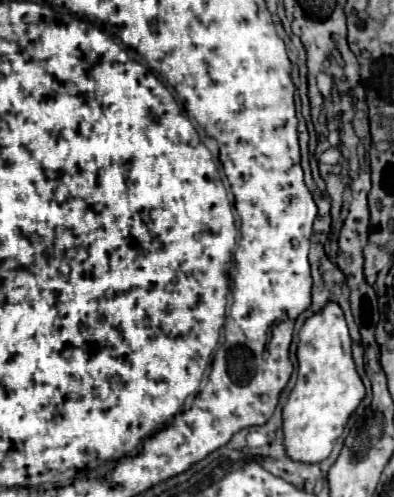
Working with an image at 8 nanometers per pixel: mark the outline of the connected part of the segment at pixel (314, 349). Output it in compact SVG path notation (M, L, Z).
M330 301L314 313L310 319L306 319L304 327L298 333L298 381L292 389L292 395L288 397L284 405L284 447L288 457L302 463L318 463L326 459L334 447L334 441L342 435L342 429L348 421L348 417L356 411L360 401L364 399L364 383L356 371L354 359L352 359L352 341L348 335L348 325L344 319L344 311L340 305Z

